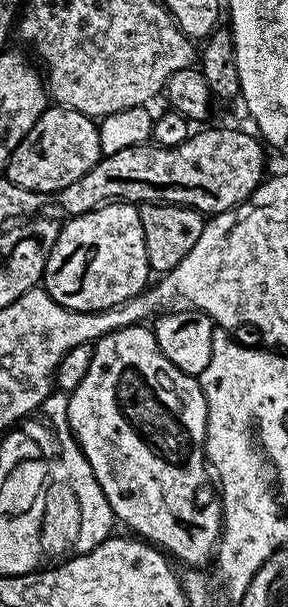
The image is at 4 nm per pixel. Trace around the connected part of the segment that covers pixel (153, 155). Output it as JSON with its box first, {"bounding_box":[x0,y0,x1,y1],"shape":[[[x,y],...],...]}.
{"bounding_box":[56,127,267,217],"shape":[[[210,127],[207,131],[195,130],[189,139],[185,139],[175,147],[143,145],[120,149],[120,153],[103,155],[96,165],[92,165],[92,169],[88,169],[88,173],[84,173],[84,177],[80,177],[80,181],[72,181],[72,185],[57,192],[56,199],[67,211],[65,214],[70,217],[94,211],[111,201],[135,205],[175,203],[181,207],[201,211],[206,217],[219,215],[231,211],[243,199],[249,199],[267,174],[266,155],[262,152],[263,144],[253,134],[251,135],[246,131],[237,131],[234,127]]]}

